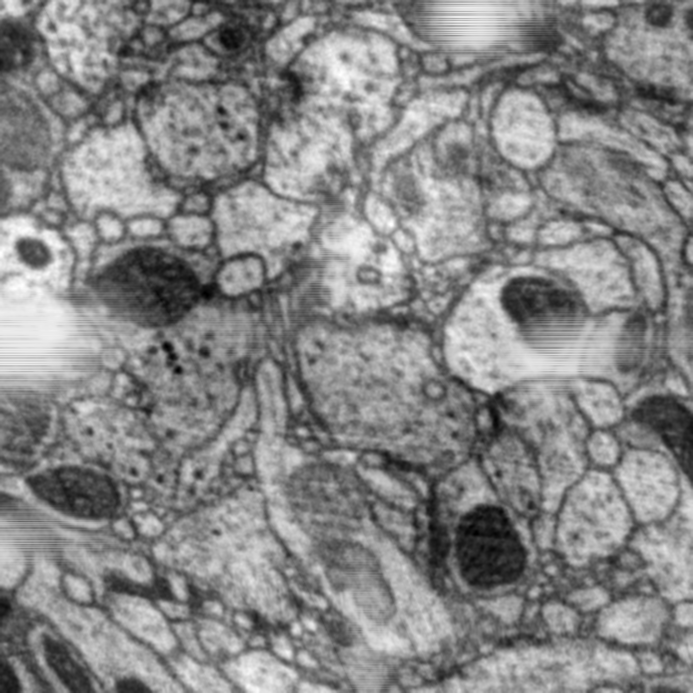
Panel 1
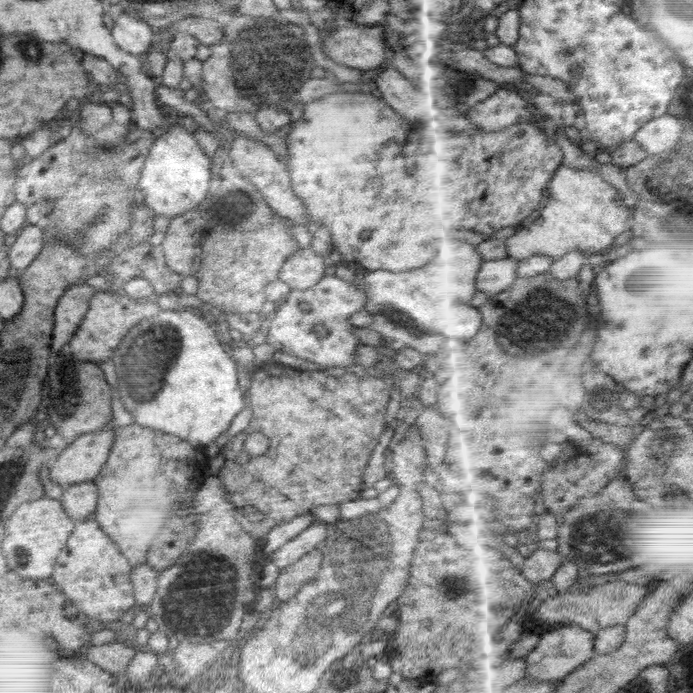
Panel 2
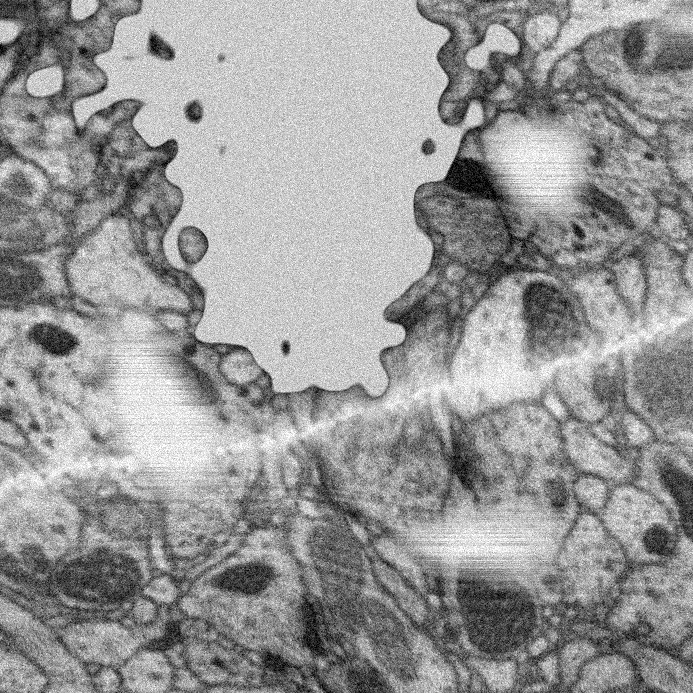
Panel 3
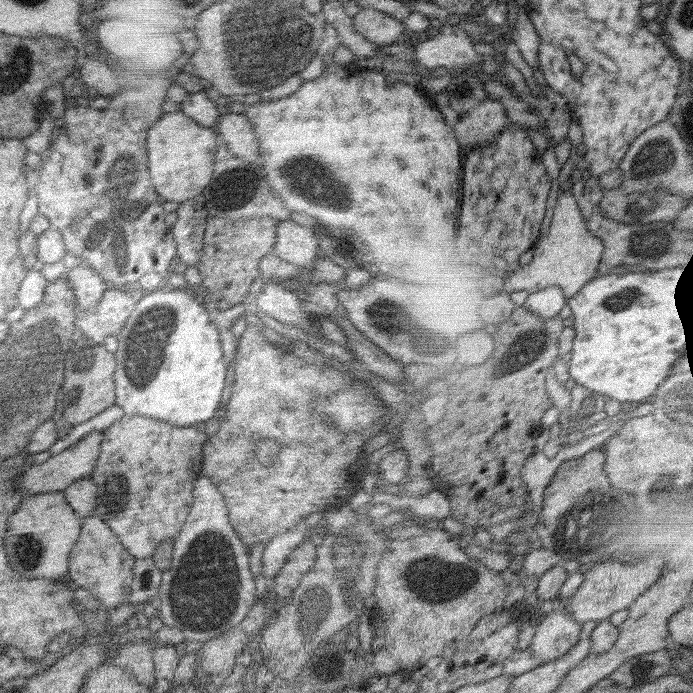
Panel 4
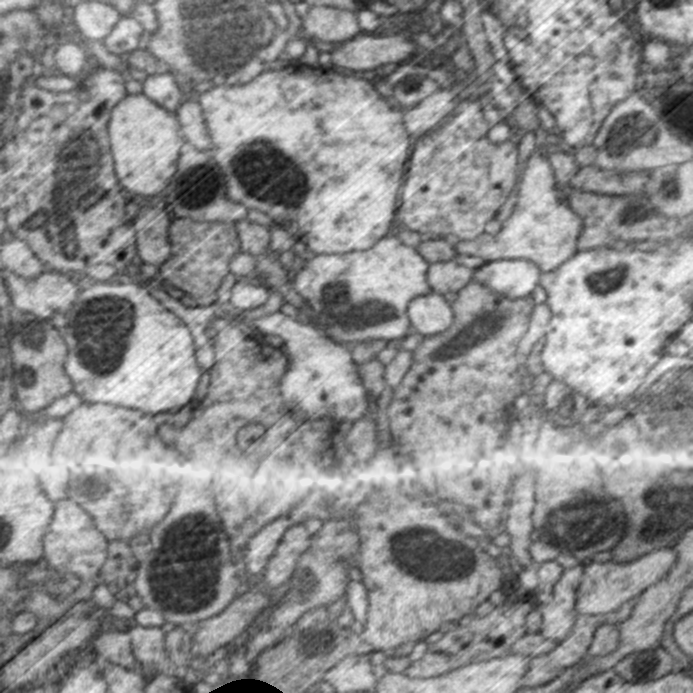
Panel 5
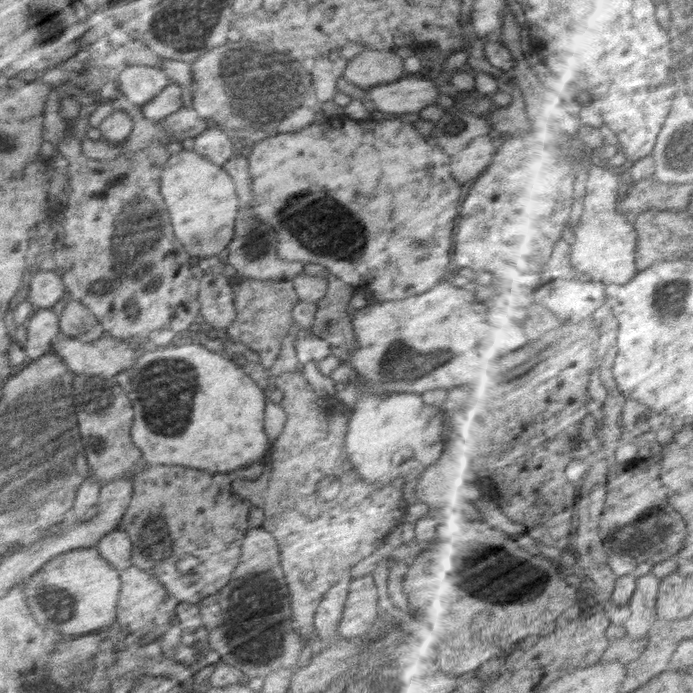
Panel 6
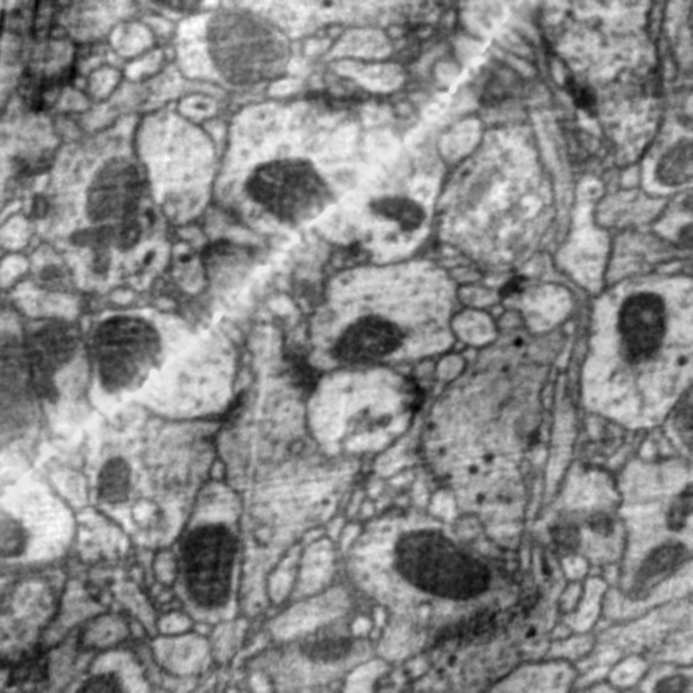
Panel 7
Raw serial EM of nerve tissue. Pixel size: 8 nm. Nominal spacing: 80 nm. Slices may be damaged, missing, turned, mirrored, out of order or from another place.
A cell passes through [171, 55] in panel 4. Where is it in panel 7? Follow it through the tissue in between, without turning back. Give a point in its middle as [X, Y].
[146, 66]

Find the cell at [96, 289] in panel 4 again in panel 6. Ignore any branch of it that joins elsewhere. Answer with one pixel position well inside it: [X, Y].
[77, 321]

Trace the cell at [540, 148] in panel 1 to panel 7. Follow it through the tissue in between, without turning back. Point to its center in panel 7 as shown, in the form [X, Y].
[179, 159]

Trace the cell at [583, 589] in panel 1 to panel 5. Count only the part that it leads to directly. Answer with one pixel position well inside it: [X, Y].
[114, 646]

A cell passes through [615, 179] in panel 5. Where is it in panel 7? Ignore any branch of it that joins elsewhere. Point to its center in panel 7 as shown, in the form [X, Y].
[630, 209]

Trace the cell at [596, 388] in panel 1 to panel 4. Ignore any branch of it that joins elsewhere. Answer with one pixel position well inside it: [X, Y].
[80, 460]

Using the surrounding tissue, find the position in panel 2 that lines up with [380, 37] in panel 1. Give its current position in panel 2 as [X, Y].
[323, 104]

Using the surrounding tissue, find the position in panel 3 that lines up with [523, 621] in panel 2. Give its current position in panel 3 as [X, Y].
[183, 636]

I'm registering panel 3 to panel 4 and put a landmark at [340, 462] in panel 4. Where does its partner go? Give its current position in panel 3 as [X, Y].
[335, 468]

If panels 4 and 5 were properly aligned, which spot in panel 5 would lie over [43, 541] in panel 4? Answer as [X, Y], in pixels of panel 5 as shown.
[15, 524]

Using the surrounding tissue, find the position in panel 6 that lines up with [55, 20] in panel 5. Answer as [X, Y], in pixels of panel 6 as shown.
[100, 87]

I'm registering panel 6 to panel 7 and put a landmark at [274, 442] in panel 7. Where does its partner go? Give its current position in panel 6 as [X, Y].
[309, 485]

